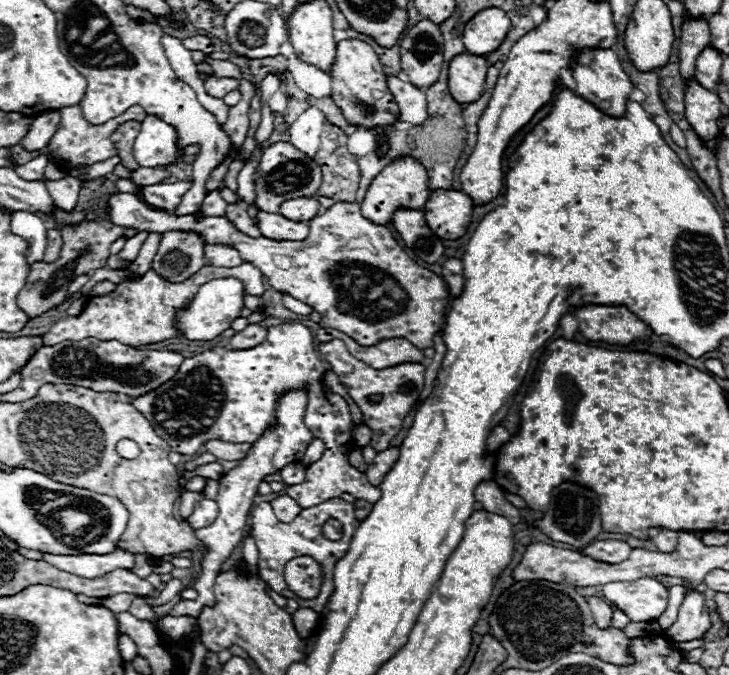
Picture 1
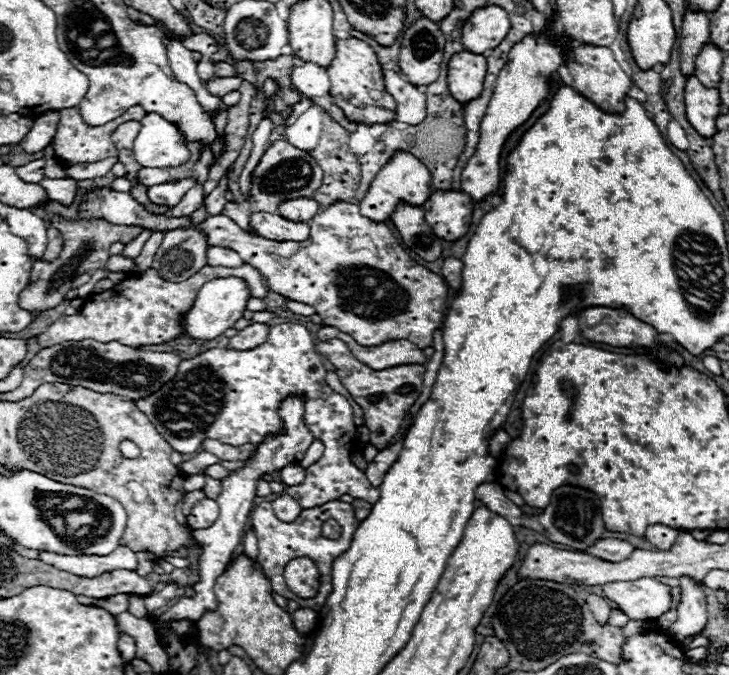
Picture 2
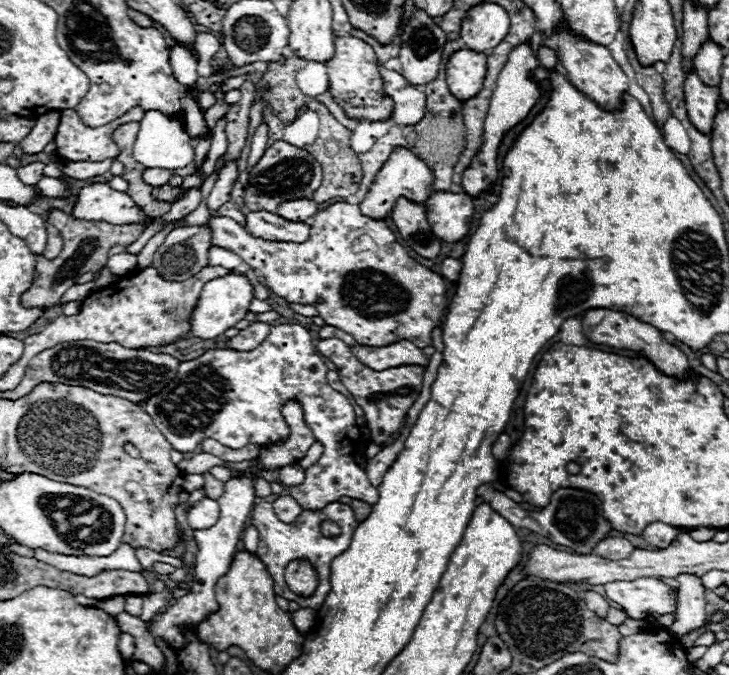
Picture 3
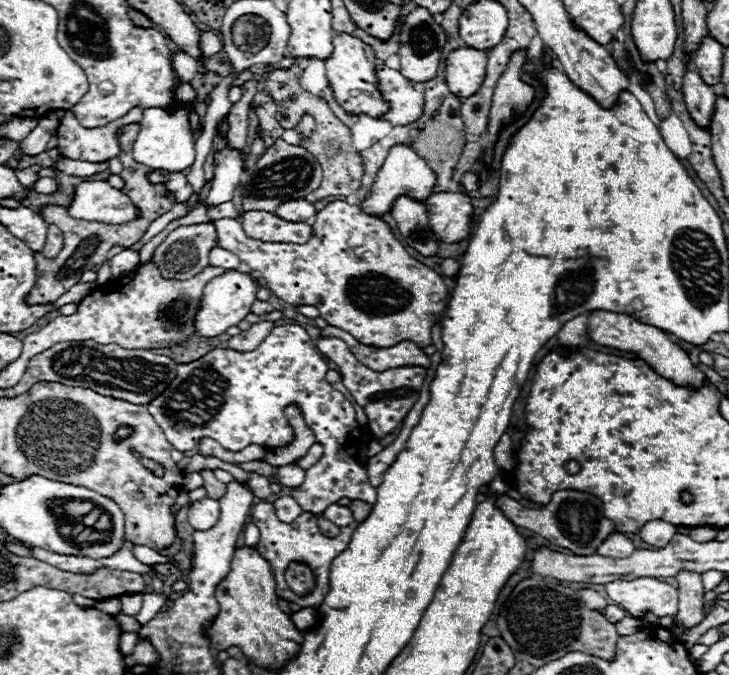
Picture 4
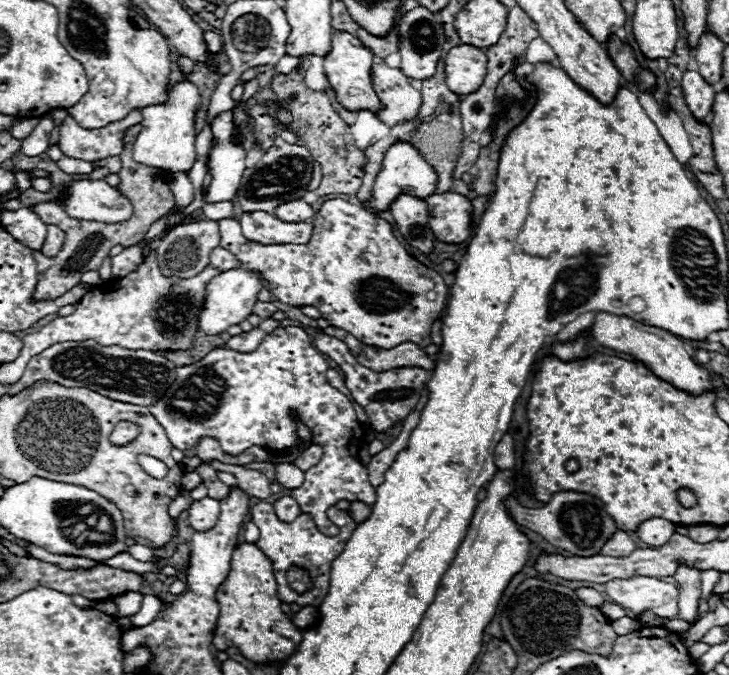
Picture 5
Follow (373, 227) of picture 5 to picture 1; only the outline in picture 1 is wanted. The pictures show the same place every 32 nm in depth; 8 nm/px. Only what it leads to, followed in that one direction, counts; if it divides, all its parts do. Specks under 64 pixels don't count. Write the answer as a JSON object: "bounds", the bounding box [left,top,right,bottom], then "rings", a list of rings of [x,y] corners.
{"bounds":[106,192,448,348],"rings":[[[118,192],[108,196],[106,212],[110,214],[110,222],[126,228],[146,230],[146,232],[166,232],[166,230],[194,230],[198,232],[206,244],[230,244],[238,248],[244,262],[254,264],[260,268],[260,272],[268,278],[268,284],[284,294],[290,294],[292,298],[312,306],[316,312],[322,314],[320,326],[322,328],[338,328],[340,332],[346,332],[358,344],[371,346],[378,344],[378,340],[386,340],[390,336],[406,336],[412,344],[418,344],[418,348],[432,348],[434,334],[442,330],[444,324],[444,310],[448,306],[448,286],[446,282],[436,276],[434,272],[418,266],[394,240],[392,232],[386,226],[374,224],[368,218],[360,214],[358,204],[350,202],[338,202],[330,206],[324,214],[318,214],[310,220],[310,236],[306,240],[294,242],[294,240],[270,240],[264,236],[250,238],[244,232],[240,232],[234,222],[230,222],[224,216],[206,216],[202,220],[196,220],[194,214],[188,216],[174,216],[160,210],[150,210],[148,204],[142,204],[134,194]]]}

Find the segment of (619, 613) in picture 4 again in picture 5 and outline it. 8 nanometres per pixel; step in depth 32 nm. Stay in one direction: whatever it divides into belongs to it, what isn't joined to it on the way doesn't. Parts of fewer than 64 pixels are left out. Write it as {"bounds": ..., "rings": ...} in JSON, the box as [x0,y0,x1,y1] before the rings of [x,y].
{"bounds":[600,602,626,620],"rings":[[[604,602],[600,610],[604,612],[604,616],[606,616],[608,620],[618,620],[618,618],[626,616],[626,610],[624,610],[622,606],[618,606],[618,604],[612,604],[612,602]]]}

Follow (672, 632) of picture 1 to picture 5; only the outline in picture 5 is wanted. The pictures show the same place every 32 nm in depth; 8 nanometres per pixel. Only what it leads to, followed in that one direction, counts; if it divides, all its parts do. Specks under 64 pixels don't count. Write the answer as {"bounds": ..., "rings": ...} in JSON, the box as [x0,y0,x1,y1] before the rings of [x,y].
{"bounds":[674,564,700,620],"rings":[[[680,564],[674,578],[676,578],[678,590],[680,590],[678,618],[692,620],[696,616],[696,606],[698,606],[698,598],[700,598],[700,572],[688,564]]]}

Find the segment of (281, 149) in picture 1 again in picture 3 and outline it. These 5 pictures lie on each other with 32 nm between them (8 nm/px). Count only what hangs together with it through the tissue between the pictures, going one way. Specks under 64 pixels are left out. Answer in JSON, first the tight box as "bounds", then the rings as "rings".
{"bounds":[244,140,322,212],"rings":[[[276,140],[264,152],[264,156],[258,160],[258,164],[246,172],[244,184],[246,184],[244,206],[248,210],[276,212],[276,208],[282,202],[310,196],[322,184],[322,168],[314,160],[314,156],[310,152],[306,152],[304,148],[292,146],[292,144],[284,142],[284,140]]]}

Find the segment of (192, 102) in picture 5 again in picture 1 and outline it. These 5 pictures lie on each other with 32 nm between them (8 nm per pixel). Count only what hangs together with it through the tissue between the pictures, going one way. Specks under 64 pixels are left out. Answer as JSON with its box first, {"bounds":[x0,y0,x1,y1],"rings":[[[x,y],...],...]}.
{"bounds":[134,116,184,168],"rings":[[[146,116],[142,128],[134,140],[134,160],[140,166],[154,168],[174,164],[184,156],[184,148],[176,144],[176,130],[158,116]]]}

